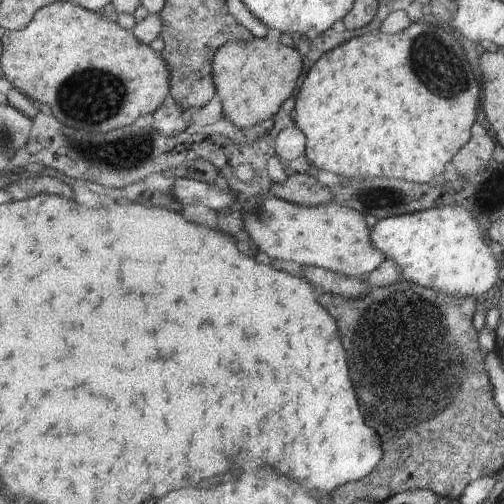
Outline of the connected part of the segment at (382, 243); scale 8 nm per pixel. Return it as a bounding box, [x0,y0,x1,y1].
[369,204,500,298]

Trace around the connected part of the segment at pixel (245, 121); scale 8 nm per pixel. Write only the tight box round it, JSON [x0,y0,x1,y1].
[213,37,301,130]

